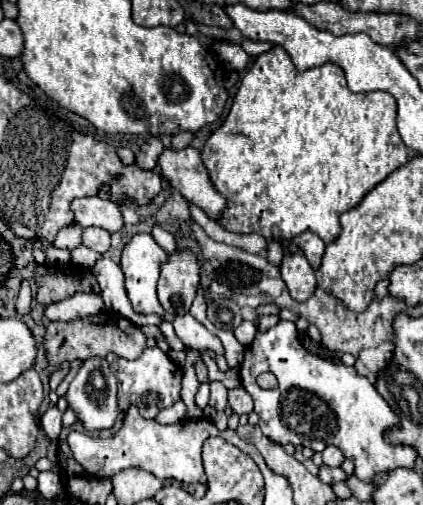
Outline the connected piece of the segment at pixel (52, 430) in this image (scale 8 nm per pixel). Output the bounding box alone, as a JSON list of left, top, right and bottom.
[40,407,64,439]

